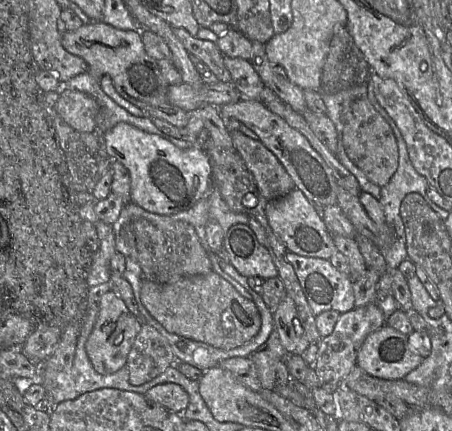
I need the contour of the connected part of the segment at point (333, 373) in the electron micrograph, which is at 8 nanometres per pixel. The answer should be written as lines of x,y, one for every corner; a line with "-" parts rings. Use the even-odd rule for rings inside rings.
369,304
343,313
337,320
332,333
318,342
317,358
312,367
321,381
321,388
333,394
338,388
346,387
345,379
356,365
358,351
366,337
385,325
385,317
378,304

